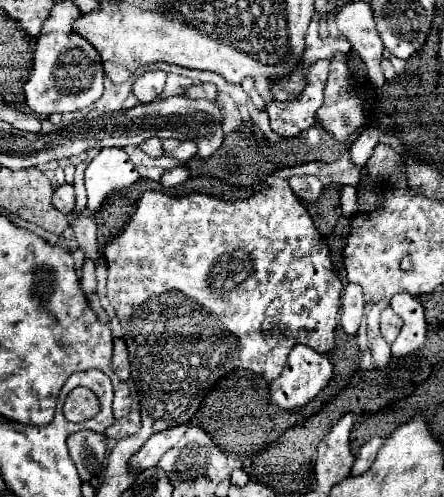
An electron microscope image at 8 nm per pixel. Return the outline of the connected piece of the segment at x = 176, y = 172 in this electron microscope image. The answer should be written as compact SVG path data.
M175 166L171 170L165 170L165 174L161 176L161 184L165 188L171 188L171 186L179 186L181 182L185 182L189 178L189 170L187 166Z

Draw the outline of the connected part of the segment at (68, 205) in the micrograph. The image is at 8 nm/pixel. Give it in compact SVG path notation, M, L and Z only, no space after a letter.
M63 184L55 190L53 194L53 206L57 210L61 210L63 214L69 214L75 206L75 192L73 192L73 186L71 184Z

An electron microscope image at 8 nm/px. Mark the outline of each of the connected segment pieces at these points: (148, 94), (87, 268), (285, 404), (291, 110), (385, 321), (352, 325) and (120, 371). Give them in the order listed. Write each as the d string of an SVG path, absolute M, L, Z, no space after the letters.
M149 70L133 84L133 94L139 98L139 102L151 102L161 94L163 86L165 86L165 72Z
M87 258L83 262L83 268L81 268L81 288L83 288L83 294L85 298L91 298L97 290L97 280L95 280L95 262L91 258Z
M295 346L289 352L289 360L281 376L269 384L271 400L279 408L299 408L327 386L331 374L333 366L325 354L307 346Z
M317 60L307 70L307 84L295 100L271 102L267 112L271 118L271 130L279 136L297 136L299 132L315 124L315 110L323 102L323 88L329 74L329 60Z
M385 308L383 314L381 314L381 336L383 336L389 344L393 344L395 338L399 336L401 328L403 328L403 320L401 320L391 308Z
M347 284L343 298L341 298L341 328L345 334L355 334L359 322L365 314L365 302L361 286Z
M113 340L113 372L121 378L129 378L129 360L127 360L127 348L123 340Z

